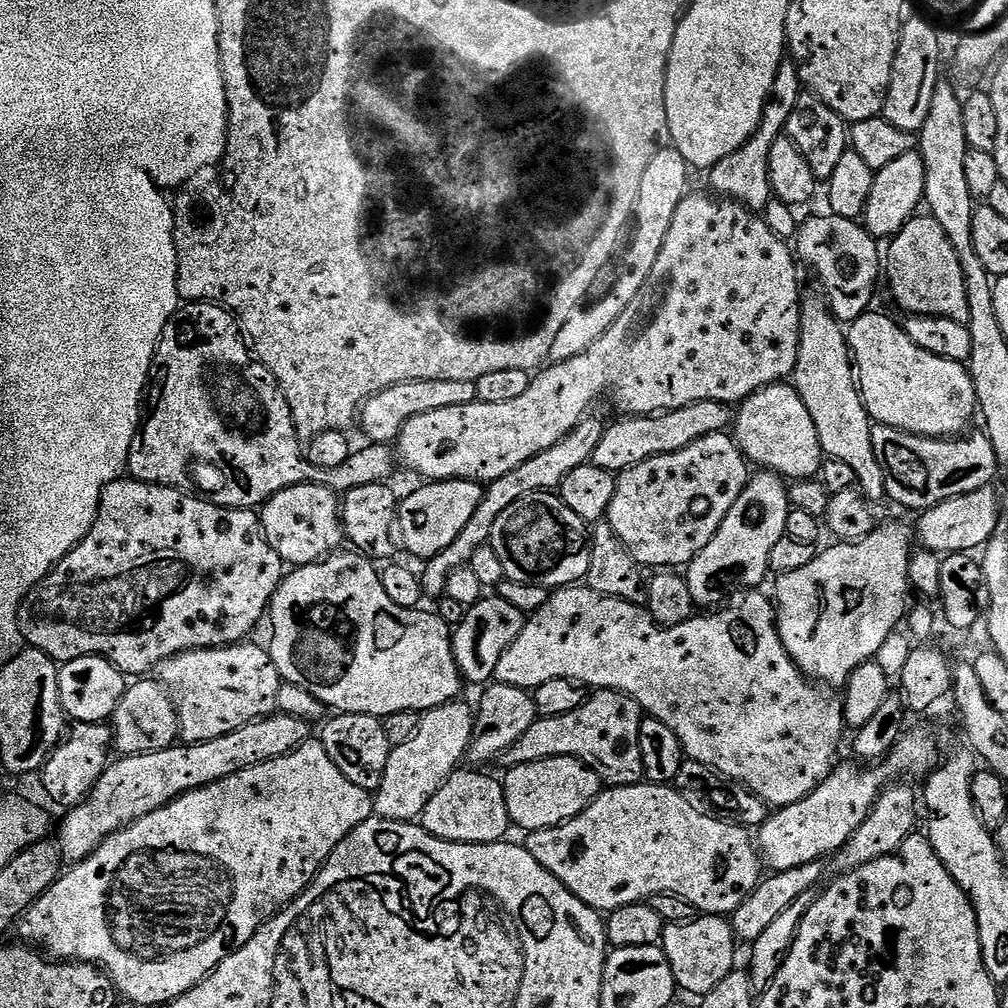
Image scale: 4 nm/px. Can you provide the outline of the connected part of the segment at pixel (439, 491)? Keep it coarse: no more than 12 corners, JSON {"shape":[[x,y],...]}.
{"shape":[[421,483],[399,501],[403,551],[427,562],[474,518],[485,485]]}

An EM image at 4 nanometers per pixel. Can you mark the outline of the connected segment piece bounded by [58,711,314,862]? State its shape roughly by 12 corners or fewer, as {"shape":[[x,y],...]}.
{"shape":[[277,711],[222,738],[113,759],[58,837],[68,862],[195,788],[282,758]]}

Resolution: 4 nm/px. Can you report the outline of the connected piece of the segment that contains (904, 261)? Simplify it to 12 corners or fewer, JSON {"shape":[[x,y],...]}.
{"shape":[[931,214],[886,248],[897,306],[967,324],[962,262]]}

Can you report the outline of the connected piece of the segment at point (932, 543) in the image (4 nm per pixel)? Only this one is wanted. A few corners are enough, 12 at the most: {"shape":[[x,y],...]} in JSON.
{"shape":[[993,485],[921,513],[923,549],[961,555],[1000,526]]}

